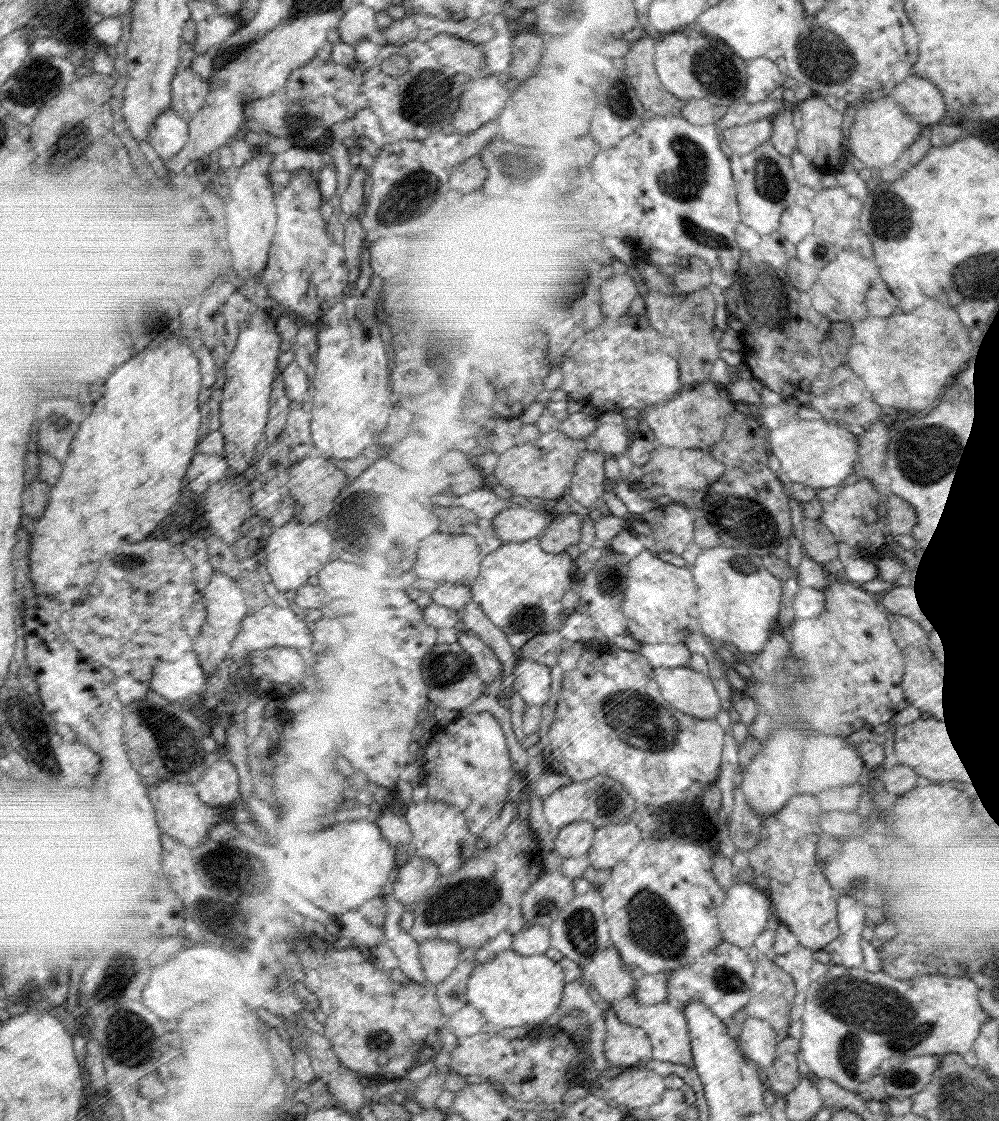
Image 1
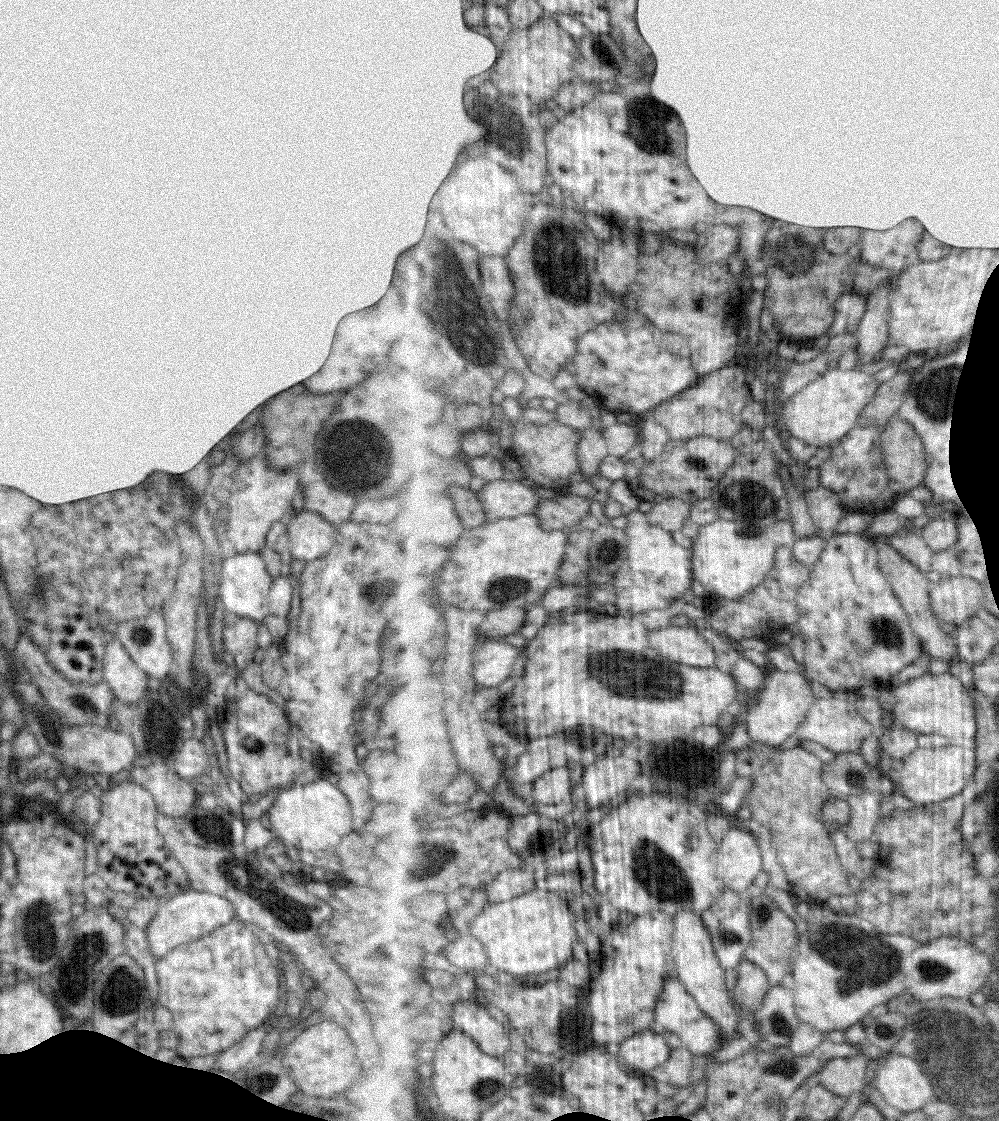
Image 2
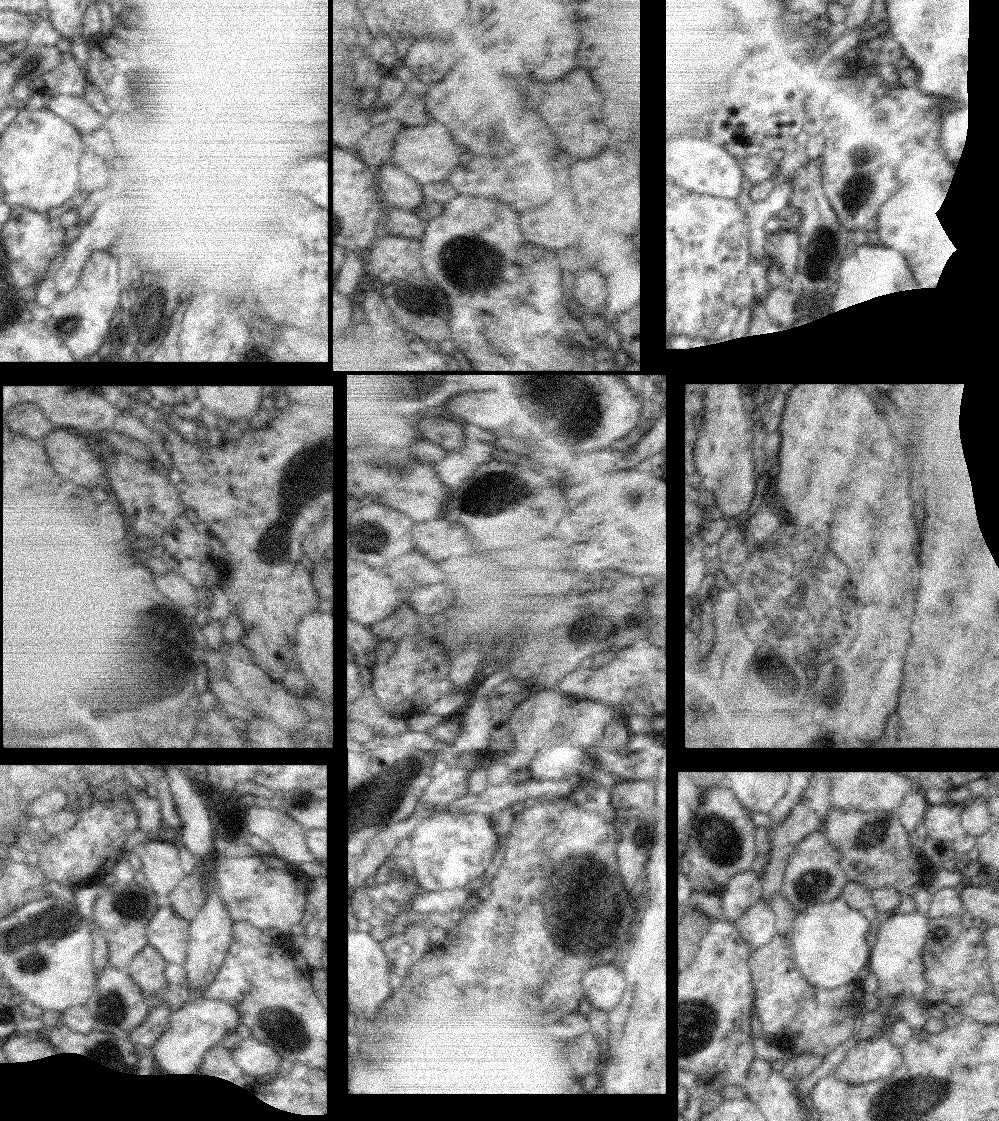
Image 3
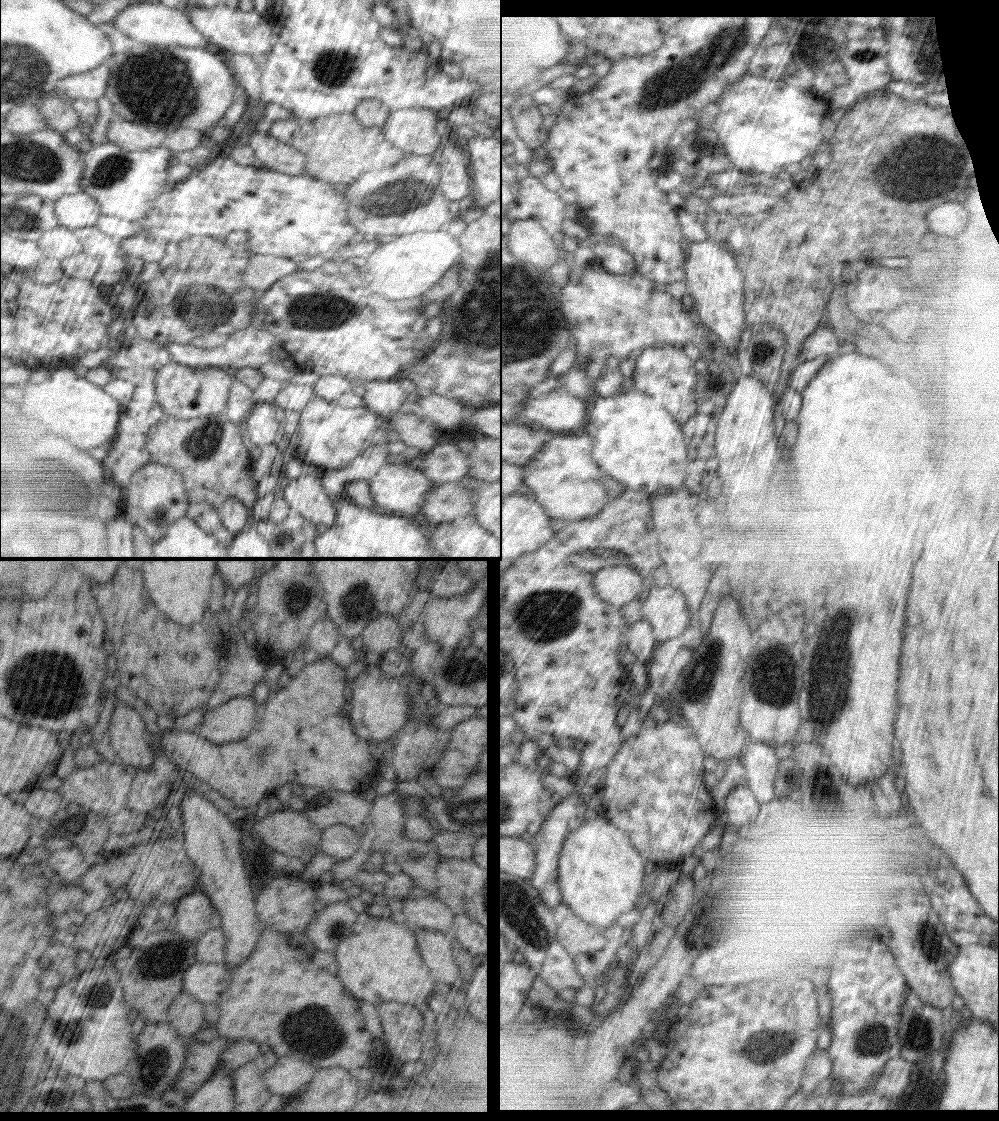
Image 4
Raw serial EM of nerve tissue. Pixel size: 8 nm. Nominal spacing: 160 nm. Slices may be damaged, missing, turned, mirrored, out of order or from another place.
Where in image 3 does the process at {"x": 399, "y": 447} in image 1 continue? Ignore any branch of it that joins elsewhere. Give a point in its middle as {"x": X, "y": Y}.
{"x": 430, "y": 61}

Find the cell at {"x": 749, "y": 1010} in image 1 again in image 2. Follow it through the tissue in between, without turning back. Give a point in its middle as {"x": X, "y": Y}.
{"x": 771, "y": 933}

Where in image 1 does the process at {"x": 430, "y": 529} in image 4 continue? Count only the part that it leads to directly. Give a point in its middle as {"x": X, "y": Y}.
{"x": 454, "y": 595}

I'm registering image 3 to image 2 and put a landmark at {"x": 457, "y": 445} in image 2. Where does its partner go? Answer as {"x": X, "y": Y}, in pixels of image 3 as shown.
{"x": 400, "y": 90}

